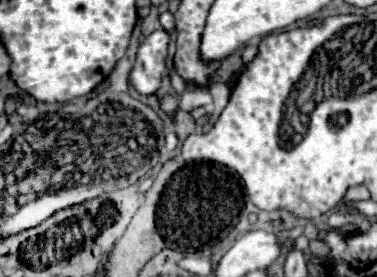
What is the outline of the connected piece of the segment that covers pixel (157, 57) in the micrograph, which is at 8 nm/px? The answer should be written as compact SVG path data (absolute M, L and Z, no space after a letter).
M155 30L141 42L137 50L137 64L129 76L141 94L155 94L161 86L161 76L167 70L167 46L169 34L165 30Z

